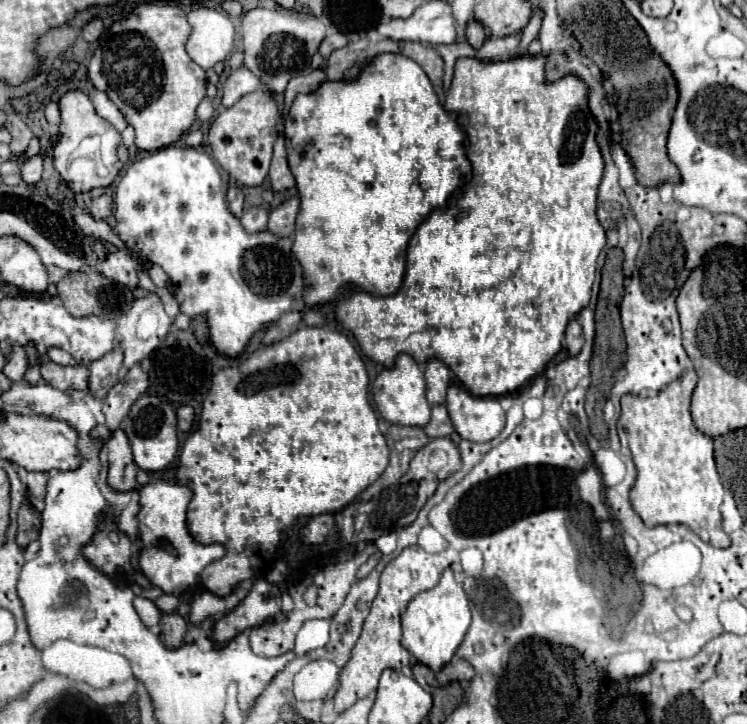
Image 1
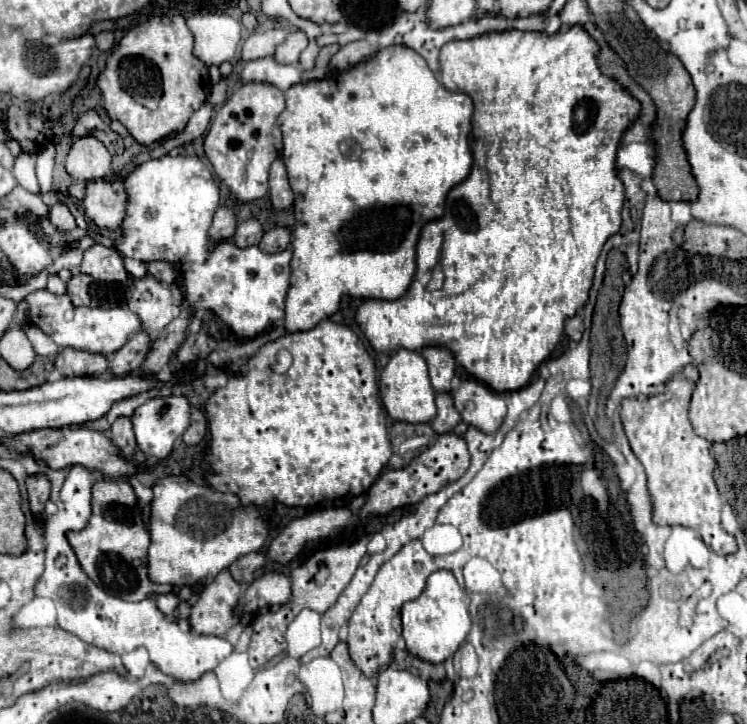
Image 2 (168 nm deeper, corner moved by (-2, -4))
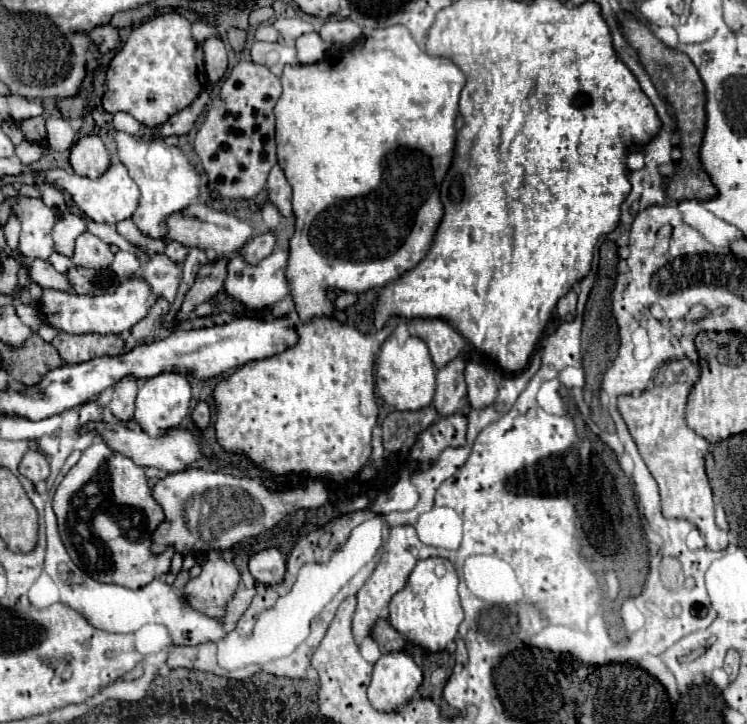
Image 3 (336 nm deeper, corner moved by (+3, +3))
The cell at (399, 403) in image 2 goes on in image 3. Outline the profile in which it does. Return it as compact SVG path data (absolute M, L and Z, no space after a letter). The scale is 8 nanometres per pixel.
M393 335L385 339L377 357L375 385L385 403L399 411L417 411L431 405L435 395L435 365L429 355L429 347L421 337L409 337L399 343Z

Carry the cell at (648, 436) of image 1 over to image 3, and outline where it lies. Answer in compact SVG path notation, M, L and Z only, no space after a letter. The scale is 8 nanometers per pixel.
M691 359L667 361L659 367L655 385L651 389L639 395L619 397L619 413L625 419L643 461L659 485L663 515L667 519L691 521L705 537L707 549L721 551L727 547L727 533L715 525L713 495L705 475L705 455L709 453L709 443L689 429L683 417L689 391L699 379L699 373L699 363L693 363Z

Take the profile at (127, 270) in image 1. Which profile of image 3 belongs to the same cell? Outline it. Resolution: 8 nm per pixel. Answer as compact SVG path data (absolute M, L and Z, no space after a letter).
M85 231L75 241L75 265L89 269L105 269L113 261L113 253L107 243L103 243L93 233Z

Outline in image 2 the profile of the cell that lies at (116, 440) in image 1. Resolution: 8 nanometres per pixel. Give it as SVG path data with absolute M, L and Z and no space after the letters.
M118 418L112 424L110 440L114 440L114 444L118 444L118 450L122 452L122 456L126 456L126 460L134 458L134 454L136 454L136 438L134 438L134 432L132 432L130 418Z

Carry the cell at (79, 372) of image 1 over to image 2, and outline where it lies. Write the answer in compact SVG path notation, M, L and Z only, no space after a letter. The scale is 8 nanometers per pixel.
M64 348L54 360L54 368L60 376L102 376L108 370L108 358L102 354Z

